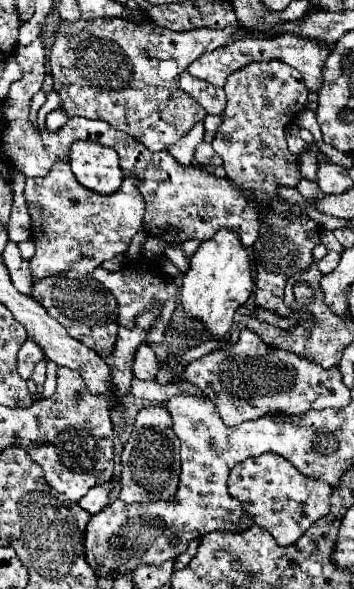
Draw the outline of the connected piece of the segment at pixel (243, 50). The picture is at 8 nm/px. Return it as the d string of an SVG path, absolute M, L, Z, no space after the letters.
M285 33L281 37L273 37L273 39L241 39L241 41L235 41L233 45L225 45L225 47L219 47L215 51L209 51L209 53L203 53L199 59L195 59L187 71L193 75L193 77L199 77L199 79L205 79L209 81L211 85L215 87L223 87L225 85L225 79L231 71L235 69L241 69L253 61L271 61L271 59L281 59L285 61L287 65L295 67L301 75L303 75L303 81L307 85L309 91L317 91L321 87L321 69L325 65L325 59L329 55L329 49L323 49L315 43L311 43L309 39L301 39L297 35L291 35L291 33Z

